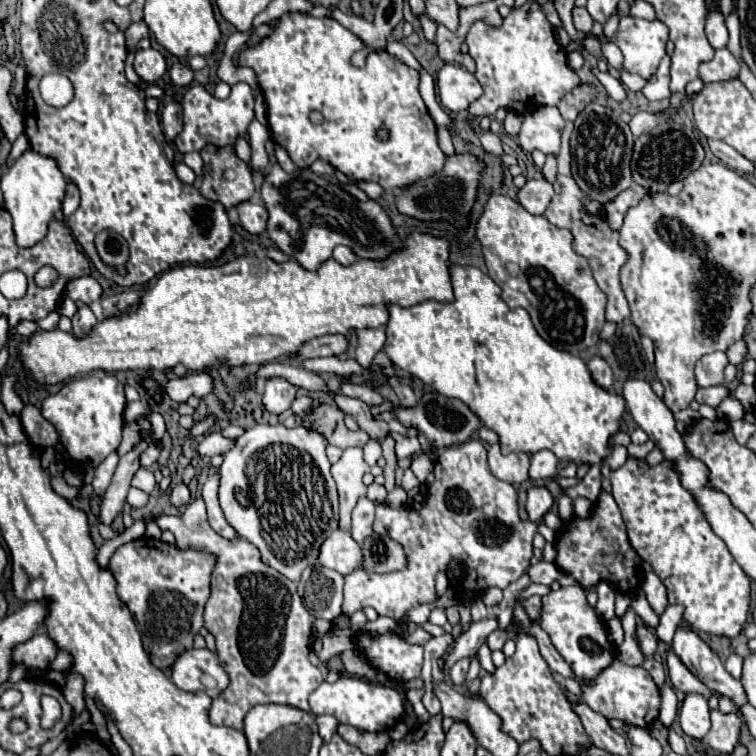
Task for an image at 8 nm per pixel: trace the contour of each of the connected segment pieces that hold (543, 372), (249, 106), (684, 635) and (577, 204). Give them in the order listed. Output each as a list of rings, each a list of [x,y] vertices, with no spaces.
[[[452,264],[450,266],[450,276],[452,276],[452,286],[454,286],[454,302],[436,302],[436,300],[428,300],[410,308],[402,308],[402,306],[388,306],[390,312],[390,320],[388,320],[388,328],[386,328],[386,344],[384,344],[384,352],[388,352],[388,358],[392,360],[394,366],[402,368],[404,372],[420,378],[424,384],[432,386],[434,390],[438,390],[442,396],[448,398],[456,398],[462,400],[464,404],[468,404],[468,408],[472,408],[472,412],[476,412],[476,416],[484,422],[486,428],[494,430],[500,438],[500,448],[504,454],[510,452],[538,452],[538,450],[550,450],[556,454],[558,460],[564,462],[574,462],[578,466],[582,464],[602,464],[604,460],[608,460],[608,456],[612,454],[612,446],[610,446],[610,438],[618,432],[622,432],[622,424],[624,424],[624,412],[626,412],[626,404],[622,394],[616,392],[608,392],[604,388],[600,388],[594,380],[592,374],[588,372],[586,362],[580,356],[574,356],[570,352],[560,352],[558,348],[552,348],[552,344],[548,344],[538,332],[536,328],[532,328],[532,320],[528,316],[528,312],[524,312],[524,308],[514,308],[510,310],[508,304],[502,300],[502,288],[486,274],[482,274],[476,266],[458,266]]]
[[[244,82],[234,84],[232,92],[226,100],[214,98],[200,84],[190,86],[180,104],[182,104],[182,112],[184,112],[184,116],[182,116],[184,130],[174,140],[174,144],[180,152],[200,152],[208,144],[216,144],[216,148],[224,148],[228,144],[234,146],[240,136],[246,136],[248,124],[254,120],[254,96],[252,96],[250,86]]]
[[[680,626],[674,634],[672,650],[676,652],[676,656],[680,656],[680,662],[690,668],[690,672],[700,678],[712,692],[730,698],[736,708],[740,708],[740,704],[748,704],[742,684],[724,670],[720,658],[708,648],[708,644],[698,638],[694,630]]]
[[[558,174],[556,182],[554,182],[554,198],[552,202],[548,204],[544,216],[550,224],[558,226],[558,228],[566,228],[572,232],[574,240],[572,240],[572,246],[574,246],[574,252],[584,256],[588,262],[590,262],[590,268],[592,268],[592,274],[594,274],[594,280],[598,282],[600,290],[606,294],[608,298],[608,304],[606,304],[606,320],[610,322],[622,322],[626,316],[630,316],[630,308],[628,308],[628,302],[626,302],[626,296],[620,288],[620,268],[626,264],[628,260],[628,252],[624,252],[624,248],[620,248],[620,232],[618,230],[612,230],[610,224],[606,222],[606,218],[598,216],[598,214],[590,214],[586,208],[584,208],[584,200],[588,198],[588,194],[580,192],[580,186],[576,184],[576,180],[572,180],[572,176],[562,176]]]

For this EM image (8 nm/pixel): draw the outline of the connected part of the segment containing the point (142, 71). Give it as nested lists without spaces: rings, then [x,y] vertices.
[[[154,48],[138,50],[138,52],[136,52],[136,60],[134,60],[134,70],[136,70],[136,74],[138,74],[144,82],[152,84],[152,82],[156,82],[158,78],[164,76],[164,72],[166,72],[166,60],[164,60],[164,56],[162,56],[158,50],[154,50]]]

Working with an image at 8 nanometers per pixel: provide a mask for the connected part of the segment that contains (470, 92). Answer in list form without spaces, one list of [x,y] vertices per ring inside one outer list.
[[[444,64],[438,72],[438,96],[442,106],[450,112],[466,110],[478,96],[482,96],[482,86],[466,68],[456,64]]]

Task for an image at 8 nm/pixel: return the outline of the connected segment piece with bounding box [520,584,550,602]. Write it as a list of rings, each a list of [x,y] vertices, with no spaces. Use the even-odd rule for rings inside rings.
[[[530,584],[520,595],[524,602],[533,595],[544,596],[550,592],[550,586],[542,584]]]

